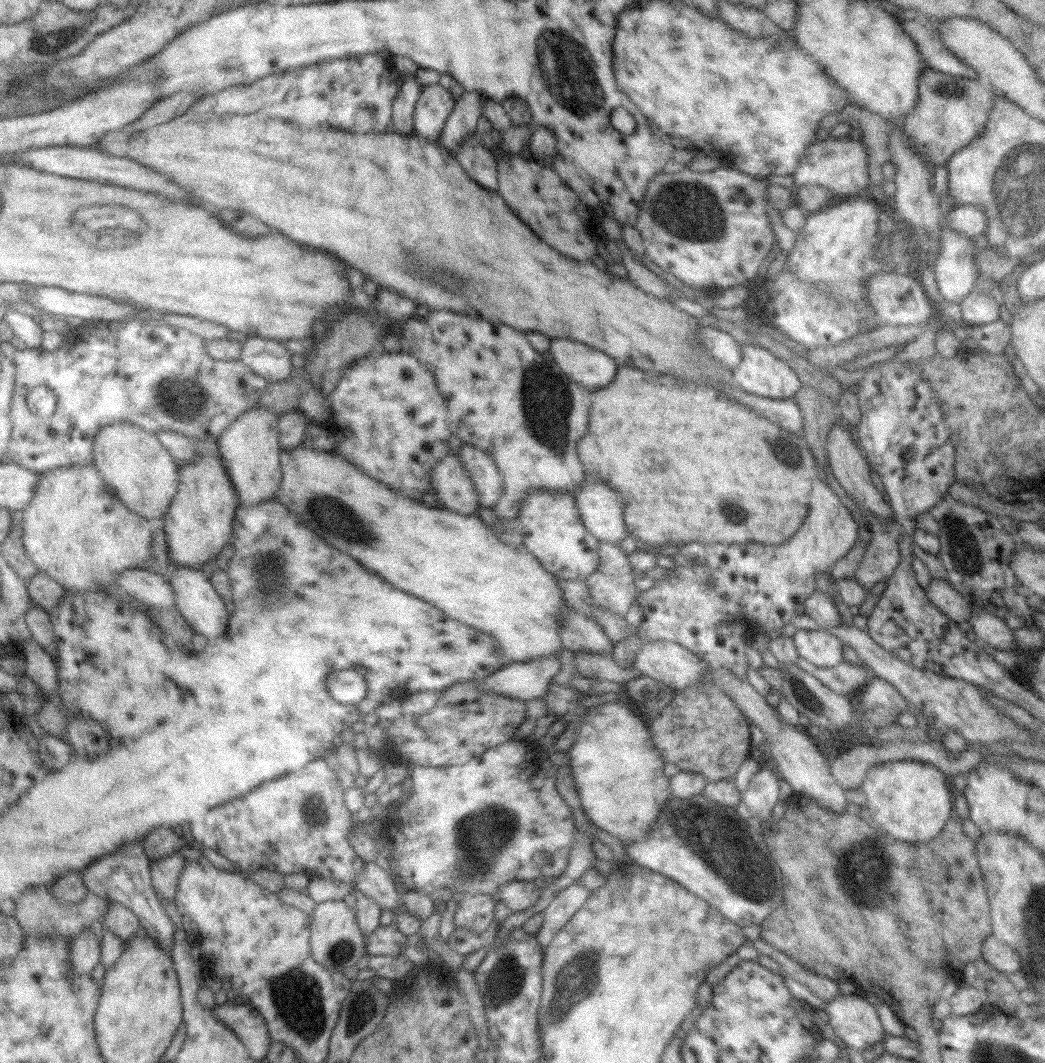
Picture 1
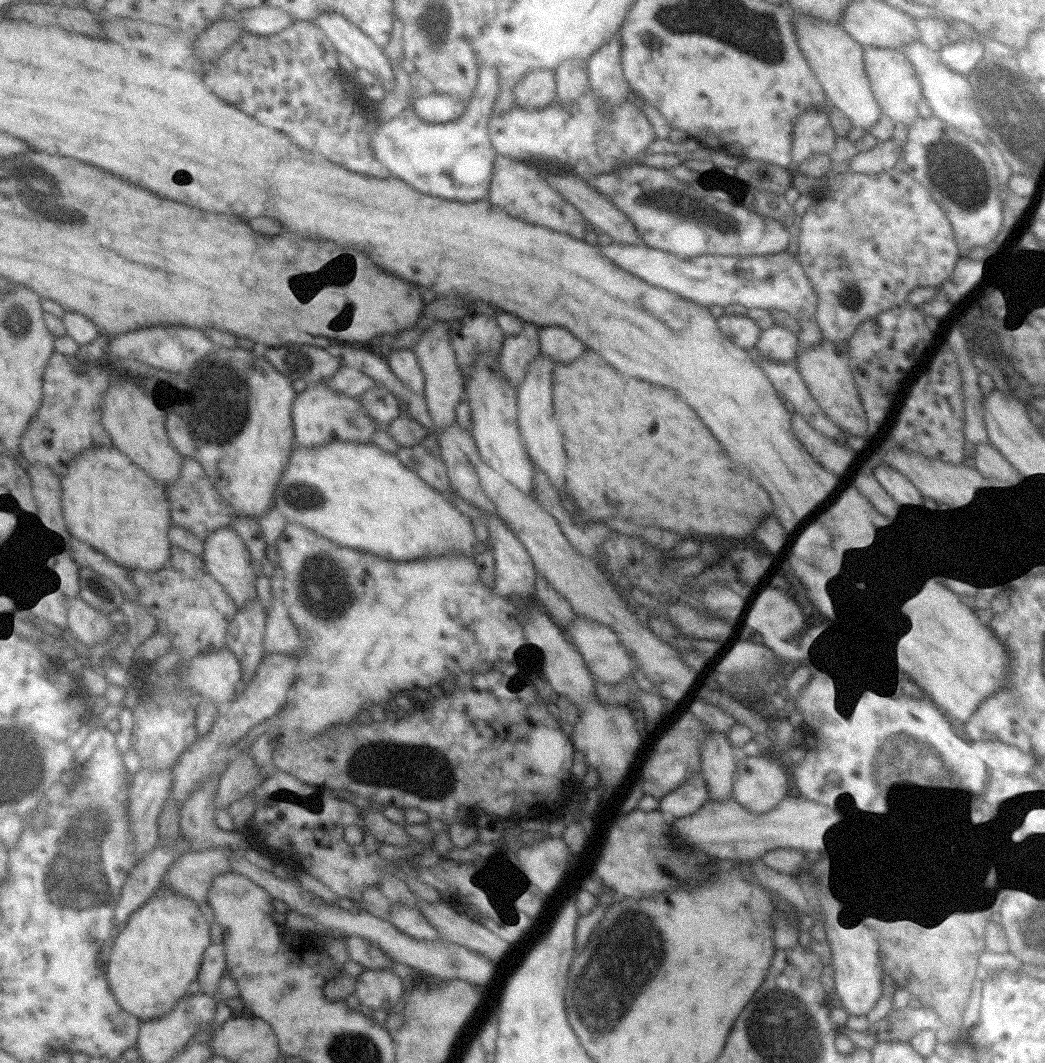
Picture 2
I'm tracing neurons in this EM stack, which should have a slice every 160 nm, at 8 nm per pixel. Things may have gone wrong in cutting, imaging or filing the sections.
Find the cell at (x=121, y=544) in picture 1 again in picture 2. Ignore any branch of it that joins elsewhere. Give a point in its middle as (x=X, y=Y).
(x=109, y=502)

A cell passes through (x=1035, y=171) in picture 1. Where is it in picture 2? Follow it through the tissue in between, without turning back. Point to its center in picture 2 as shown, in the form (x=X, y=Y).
(x=949, y=95)

